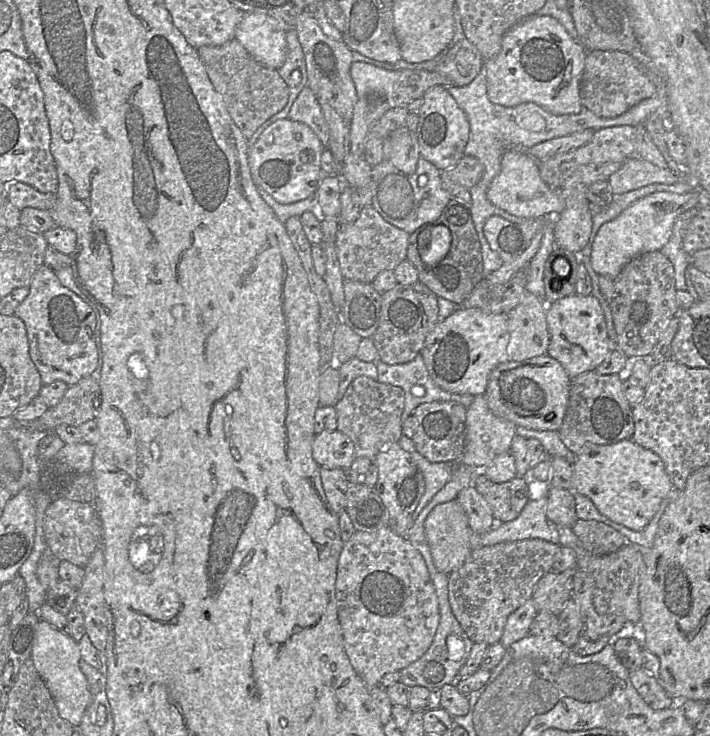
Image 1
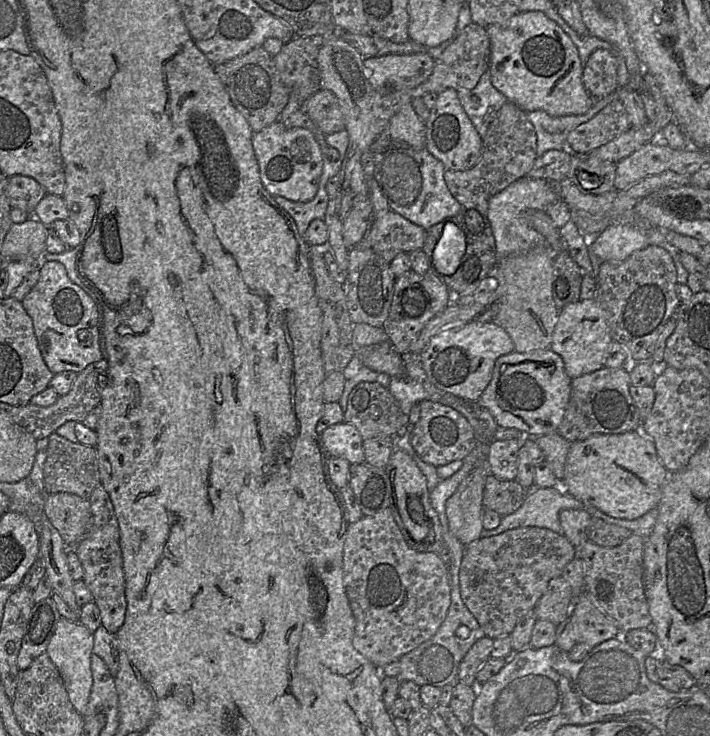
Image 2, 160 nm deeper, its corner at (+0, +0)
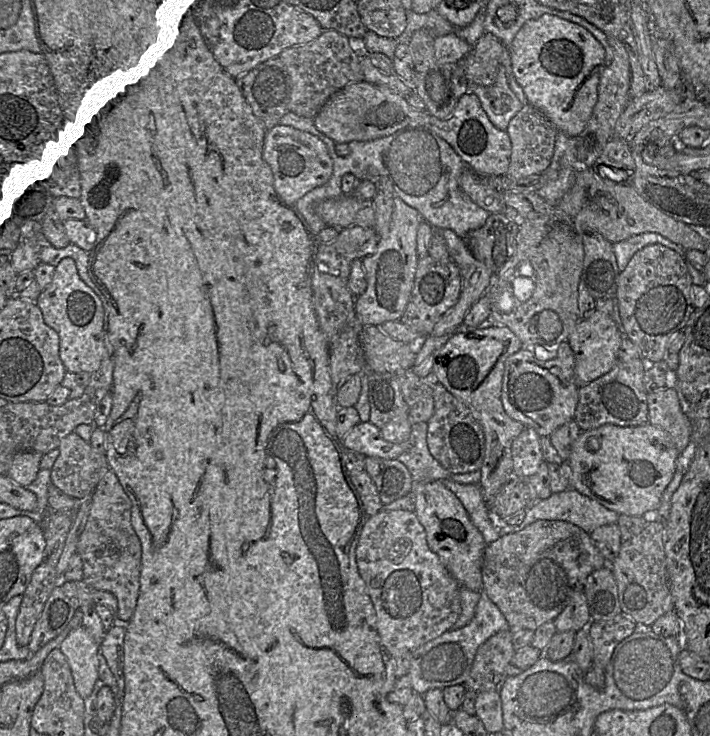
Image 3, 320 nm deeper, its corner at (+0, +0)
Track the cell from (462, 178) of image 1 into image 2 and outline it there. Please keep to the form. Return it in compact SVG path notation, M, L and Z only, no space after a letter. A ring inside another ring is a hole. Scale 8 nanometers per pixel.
M508 101L497 112L483 138L482 152L478 162L468 170L454 171L446 169L444 179L453 197L466 208L476 208L487 216L489 199L517 179L524 177L532 169L536 160L537 134L533 124L527 118L526 111Z

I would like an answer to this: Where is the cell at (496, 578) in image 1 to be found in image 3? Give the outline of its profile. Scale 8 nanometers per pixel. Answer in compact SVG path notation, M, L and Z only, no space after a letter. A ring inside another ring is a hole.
M537 520L519 531L485 544L481 565L481 592L485 592L502 612L509 624L509 630L534 631L545 622L554 621L573 594L583 590L586 577L604 566L605 560L588 533L565 521Z

